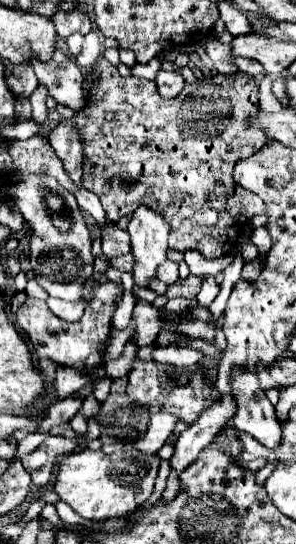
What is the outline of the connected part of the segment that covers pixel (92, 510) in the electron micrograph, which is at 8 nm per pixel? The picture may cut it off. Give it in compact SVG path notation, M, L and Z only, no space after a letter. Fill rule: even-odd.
M81 449L79 453L71 453L61 457L59 461L59 475L55 481L55 489L59 497L71 505L71 509L85 517L85 519L107 519L107 517L121 517L129 511L135 511L141 503L145 503L153 491L153 481L157 477L161 459L157 455L147 455L137 449L125 449L123 453L103 453L103 451L91 451Z

